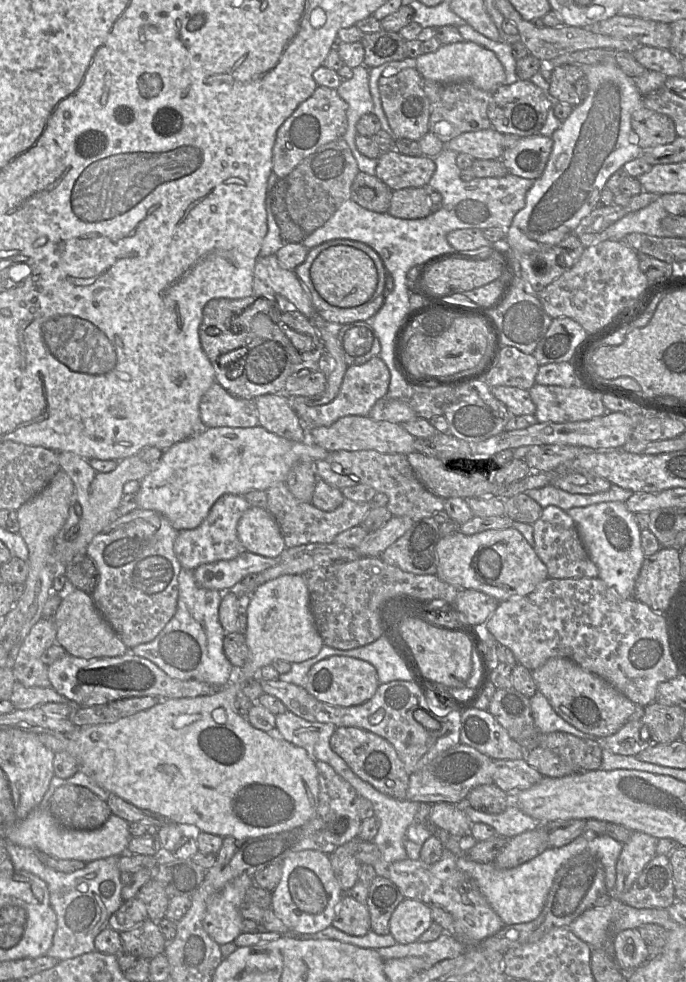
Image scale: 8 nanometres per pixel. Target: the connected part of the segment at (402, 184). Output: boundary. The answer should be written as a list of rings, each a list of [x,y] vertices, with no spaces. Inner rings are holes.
[[[393,149],[380,154],[375,176],[392,191],[427,187],[435,168],[434,158],[423,155],[407,156]]]

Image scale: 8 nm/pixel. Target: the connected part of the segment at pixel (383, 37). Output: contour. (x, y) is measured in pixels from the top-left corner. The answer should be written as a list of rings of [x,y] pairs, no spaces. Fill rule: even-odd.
[[[380,30],[364,34],[360,41],[364,47],[364,65],[368,68],[377,67],[391,61],[406,58],[406,40],[398,32]]]

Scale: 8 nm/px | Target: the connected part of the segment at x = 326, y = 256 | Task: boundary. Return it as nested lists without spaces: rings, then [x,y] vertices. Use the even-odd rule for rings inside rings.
[[[347,245],[323,250],[311,264],[310,278],[321,298],[337,308],[353,308],[368,302],[378,283],[373,260],[365,252]]]

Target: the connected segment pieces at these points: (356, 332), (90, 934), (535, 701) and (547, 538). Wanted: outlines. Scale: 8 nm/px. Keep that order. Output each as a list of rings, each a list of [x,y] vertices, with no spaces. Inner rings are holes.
[[[365,321],[339,326],[338,345],[348,366],[363,364],[379,356],[381,350],[377,333]]]
[[[5,841],[4,846],[15,871],[34,874],[48,886],[50,905],[56,914],[57,928],[47,955],[63,961],[95,951],[95,937],[108,927],[109,918],[123,903],[121,896],[123,886],[115,887],[110,880],[102,880],[96,884],[96,878],[93,880],[86,876],[86,868],[90,865],[89,863],[75,872],[64,873],[45,866],[37,855],[38,851],[18,846],[9,841]]]
[[[537,690],[530,698],[530,704],[534,723],[541,733],[565,732],[588,740],[603,741],[603,739],[584,733],[566,722],[555,712],[549,701],[540,691]]]
[[[557,506],[543,508],[541,516],[532,525],[535,552],[547,567],[548,576],[555,579],[596,578],[599,570],[590,559],[571,516]]]

